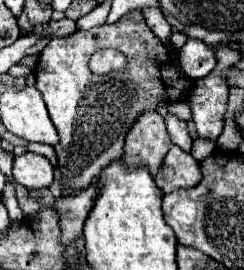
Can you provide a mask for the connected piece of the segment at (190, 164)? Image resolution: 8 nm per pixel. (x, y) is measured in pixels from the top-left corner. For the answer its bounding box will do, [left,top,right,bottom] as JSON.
[155,145,201,193]

